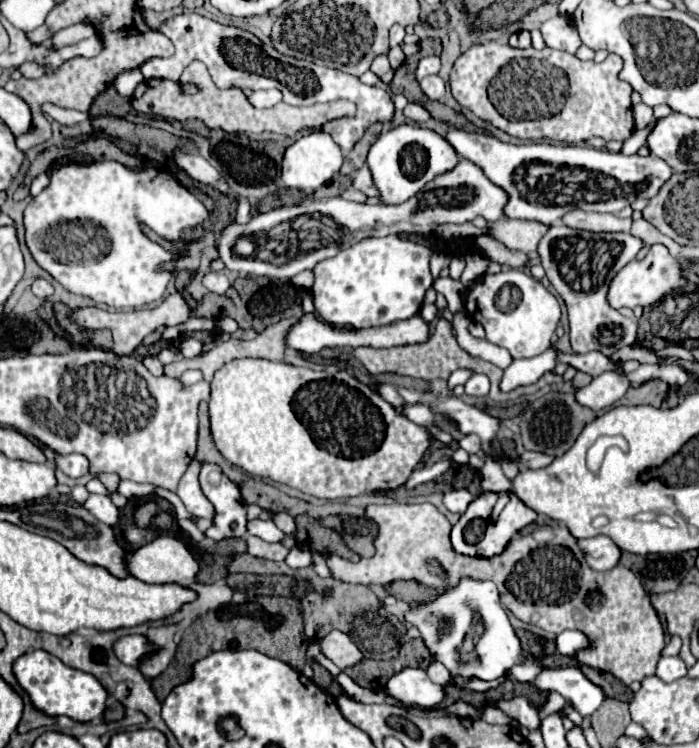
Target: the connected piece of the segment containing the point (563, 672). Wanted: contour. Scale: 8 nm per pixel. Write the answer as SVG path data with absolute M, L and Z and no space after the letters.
M576 667L542 669L534 679L534 687L546 693L560 693L582 717L592 715L606 697L602 689L592 685Z

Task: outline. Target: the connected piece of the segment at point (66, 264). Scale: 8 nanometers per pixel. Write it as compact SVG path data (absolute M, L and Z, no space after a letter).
M92 161L92 163L68 163L68 165L62 165L60 169L54 169L50 171L50 183L42 189L42 193L38 197L34 197L28 207L24 209L24 227L26 227L26 245L30 249L30 255L34 257L34 261L44 269L48 271L64 289L68 289L70 293L76 293L76 295L84 295L84 297L90 297L94 299L96 303L104 303L108 307L114 307L114 309L138 309L138 307L144 307L144 305L150 305L150 303L158 303L162 301L164 297L164 291L172 279L172 273L166 271L166 269L160 269L164 263L168 263L172 259L172 255L158 243L150 241L140 225L148 225L152 231L156 231L160 237L164 239L170 239L170 241L178 241L180 233L186 229L186 227L196 227L200 223L204 223L208 219L208 211L206 207L184 187L180 185L174 175L170 175L168 171L162 169L160 163L154 163L154 161L148 161L144 163L144 167L140 169L130 169L118 161Z

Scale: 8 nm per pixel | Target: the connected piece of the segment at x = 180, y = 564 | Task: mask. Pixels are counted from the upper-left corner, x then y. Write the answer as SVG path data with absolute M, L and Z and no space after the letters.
M156 537L138 551L128 553L128 573L144 583L190 583L200 565L176 537Z

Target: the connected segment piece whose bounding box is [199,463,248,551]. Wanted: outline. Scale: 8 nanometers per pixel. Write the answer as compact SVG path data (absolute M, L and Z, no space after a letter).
M204 463L200 471L202 493L214 503L212 527L206 531L206 539L199 546L207 550L220 539L244 537L248 533L246 503L242 499L240 487L232 483L220 465Z

